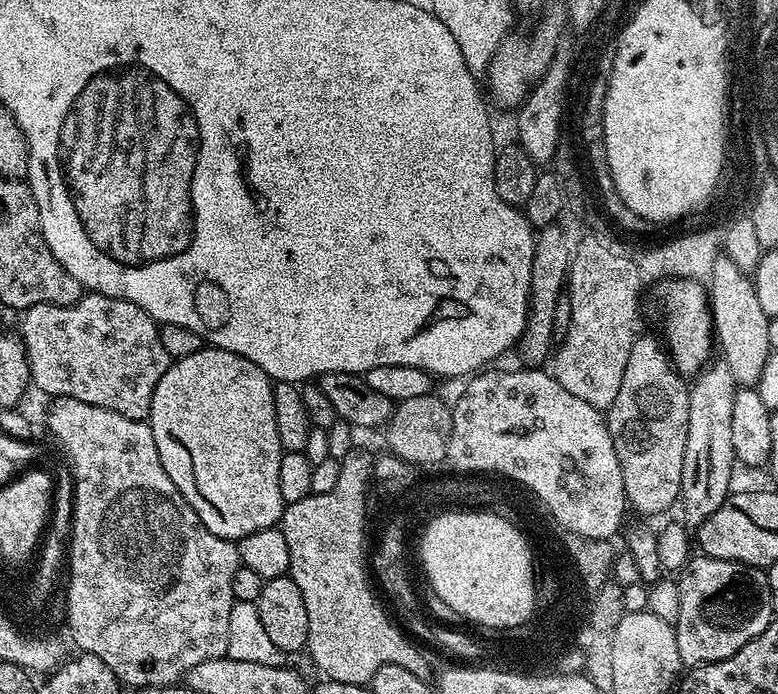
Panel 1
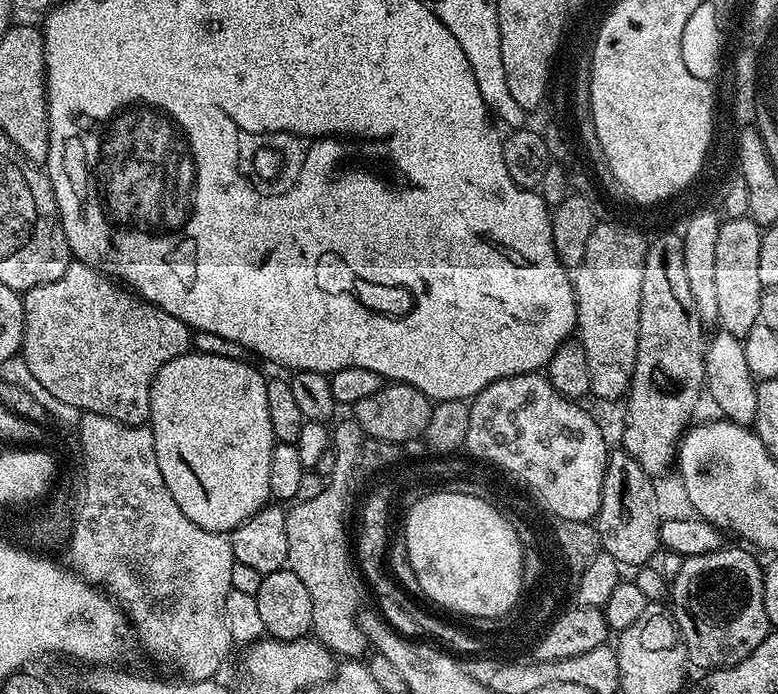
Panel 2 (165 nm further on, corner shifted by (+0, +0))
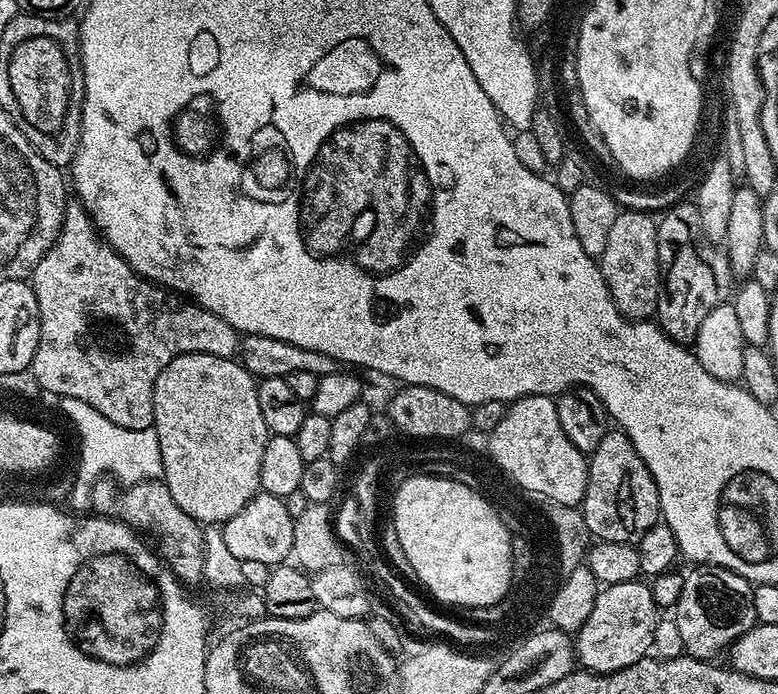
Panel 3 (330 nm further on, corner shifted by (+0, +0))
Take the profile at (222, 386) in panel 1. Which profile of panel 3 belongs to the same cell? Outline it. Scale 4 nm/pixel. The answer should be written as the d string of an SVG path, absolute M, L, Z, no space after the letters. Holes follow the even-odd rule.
M186 354L174 358L164 367L162 374L158 374L158 382L154 382L152 422L158 434L158 446L162 450L162 466L164 467L162 479L164 485L170 490L170 494L174 494L174 502L178 502L178 506L182 506L182 510L186 510L186 514L190 514L190 518L194 518L201 526L224 525L227 520L234 518L234 514L238 514L238 510L242 510L242 506L246 506L246 502L250 502L253 496L261 491L262 450L266 450L266 442L270 433L266 426L266 418L262 418L262 409L258 407L257 383L256 377L251 376L243 364L235 359L227 360L214 354Z

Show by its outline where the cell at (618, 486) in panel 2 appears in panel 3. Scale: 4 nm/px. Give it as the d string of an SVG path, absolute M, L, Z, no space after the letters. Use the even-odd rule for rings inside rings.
M609 430L587 457L587 525L597 541L640 543L642 534L661 519L658 486L625 432Z

